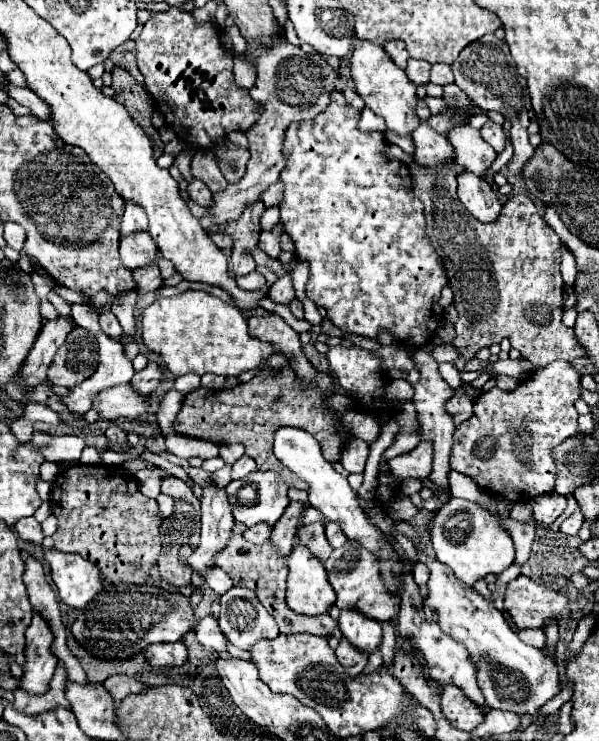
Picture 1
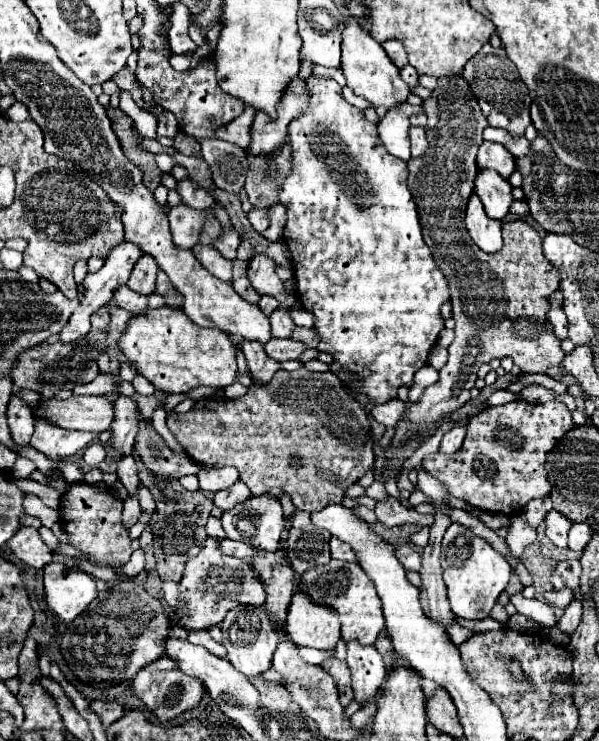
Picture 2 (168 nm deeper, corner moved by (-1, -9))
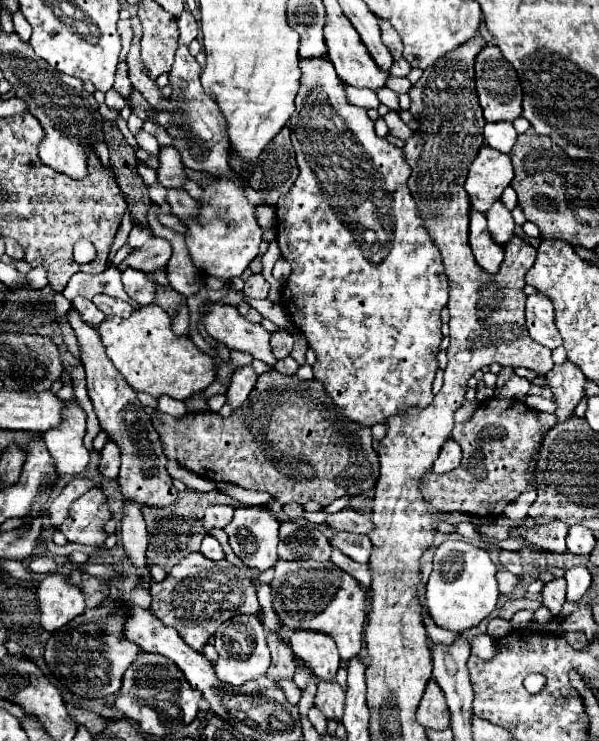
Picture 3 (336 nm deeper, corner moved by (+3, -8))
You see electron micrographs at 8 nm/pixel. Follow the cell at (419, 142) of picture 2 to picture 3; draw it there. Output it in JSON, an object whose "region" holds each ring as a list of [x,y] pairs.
{"region":[[[388,111],[388,113],[384,115],[384,121],[386,121],[386,125],[388,125],[388,131],[390,131],[394,137],[402,139],[402,141],[408,141],[408,139],[414,135],[414,131],[404,125],[404,121],[398,117],[396,111]]]}

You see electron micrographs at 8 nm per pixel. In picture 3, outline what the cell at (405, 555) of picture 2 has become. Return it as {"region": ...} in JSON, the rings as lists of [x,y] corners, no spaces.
{"region":[[[340,531],[336,537],[330,539],[330,543],[332,547],[342,549],[342,553],[346,553],[350,559],[360,561],[360,563],[368,563],[370,553],[374,549],[368,535],[356,535],[356,533],[346,533],[346,531]]]}

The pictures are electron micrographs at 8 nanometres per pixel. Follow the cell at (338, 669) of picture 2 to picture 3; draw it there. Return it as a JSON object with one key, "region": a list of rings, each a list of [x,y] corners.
{"region":[[[318,681],[318,693],[316,693],[316,707],[324,713],[326,719],[342,721],[342,709],[344,709],[344,689],[342,685],[334,681]]]}

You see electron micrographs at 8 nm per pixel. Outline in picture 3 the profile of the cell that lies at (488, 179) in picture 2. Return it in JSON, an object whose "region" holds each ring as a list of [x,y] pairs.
{"region":[[[496,199],[492,203],[492,207],[486,211],[486,219],[488,219],[488,231],[492,233],[492,239],[498,245],[504,245],[506,241],[510,241],[510,237],[514,235],[516,223],[510,211],[506,209],[506,205],[502,203],[502,199]]]}

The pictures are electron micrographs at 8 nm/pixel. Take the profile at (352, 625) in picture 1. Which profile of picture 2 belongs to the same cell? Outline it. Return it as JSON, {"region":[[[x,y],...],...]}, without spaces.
{"region":[[[350,642],[346,662],[352,670],[354,700],[358,700],[358,704],[364,706],[370,698],[376,696],[382,680],[386,678],[384,658],[374,646],[362,646],[358,642]]]}

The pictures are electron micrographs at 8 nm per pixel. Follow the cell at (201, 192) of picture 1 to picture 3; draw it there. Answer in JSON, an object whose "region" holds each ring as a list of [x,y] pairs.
{"region":[[[162,147],[160,149],[160,169],[158,169],[158,181],[166,189],[184,189],[186,183],[186,169],[180,159],[180,153],[172,147]]]}

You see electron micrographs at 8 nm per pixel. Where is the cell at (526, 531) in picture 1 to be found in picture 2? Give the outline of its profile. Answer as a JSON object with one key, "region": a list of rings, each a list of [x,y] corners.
{"region":[[[550,496],[538,498],[538,500],[534,500],[534,502],[530,502],[530,504],[526,506],[526,520],[530,522],[530,526],[536,528],[536,526],[544,520],[544,514],[546,514],[548,510],[552,510],[552,500],[550,500]]]}

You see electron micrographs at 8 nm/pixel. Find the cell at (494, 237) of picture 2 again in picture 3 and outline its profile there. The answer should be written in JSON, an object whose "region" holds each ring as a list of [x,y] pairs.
{"region":[[[476,209],[470,211],[470,247],[478,265],[490,273],[498,271],[504,259],[504,249],[490,237],[490,231],[486,229],[486,217]]]}

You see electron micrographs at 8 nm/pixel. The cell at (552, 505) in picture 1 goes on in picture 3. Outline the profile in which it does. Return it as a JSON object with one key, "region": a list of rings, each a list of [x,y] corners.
{"region":[[[548,523],[548,525],[519,527],[511,530],[509,537],[522,537],[532,541],[534,545],[546,549],[546,551],[564,553],[566,551],[566,533],[568,533],[568,525],[564,525],[564,523]]]}

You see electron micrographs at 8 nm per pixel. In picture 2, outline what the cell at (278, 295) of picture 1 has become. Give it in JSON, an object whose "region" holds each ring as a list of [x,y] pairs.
{"region":[[[280,306],[278,310],[274,310],[274,314],[270,316],[270,324],[272,324],[272,336],[274,338],[290,338],[292,336],[294,322],[288,314],[288,308]]]}

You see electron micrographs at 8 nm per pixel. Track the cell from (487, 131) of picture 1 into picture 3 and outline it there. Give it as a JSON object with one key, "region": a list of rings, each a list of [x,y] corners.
{"region":[[[484,145],[478,157],[472,161],[464,185],[470,195],[472,209],[486,213],[494,197],[500,197],[504,187],[510,185],[512,177],[514,177],[514,169],[510,157],[494,147]]]}

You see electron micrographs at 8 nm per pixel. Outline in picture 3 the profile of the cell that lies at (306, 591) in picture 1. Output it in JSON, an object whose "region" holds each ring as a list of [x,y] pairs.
{"region":[[[310,629],[292,631],[290,647],[298,659],[302,659],[318,679],[334,679],[340,667],[340,655],[336,643],[326,633],[316,633]]]}

